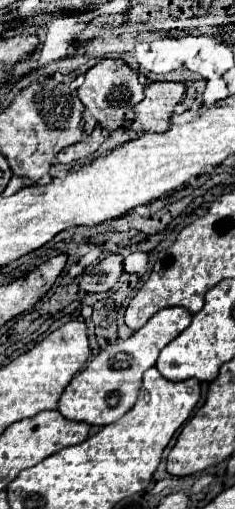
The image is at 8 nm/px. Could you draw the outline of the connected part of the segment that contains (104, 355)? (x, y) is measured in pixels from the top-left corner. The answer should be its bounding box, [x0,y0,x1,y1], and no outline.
[58,307,192,425]

